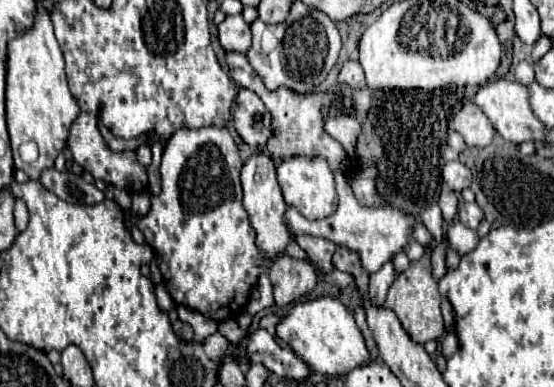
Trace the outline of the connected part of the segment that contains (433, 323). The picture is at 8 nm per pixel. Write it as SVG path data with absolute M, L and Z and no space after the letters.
M417 221L417 229L413 229L413 239L417 239L421 245L425 245L425 255L419 261L413 261L409 265L409 269L405 269L403 273L397 275L395 283L391 285L387 299L385 299L385 307L393 309L403 325L403 329L409 333L409 337L415 343L427 343L431 339L439 339L445 333L445 325L443 325L443 315L441 315L441 295L437 291L437 281L431 275L431 241L433 235L421 225L421 221Z

